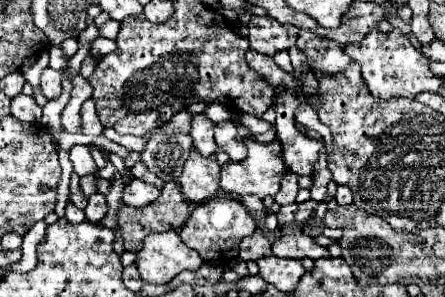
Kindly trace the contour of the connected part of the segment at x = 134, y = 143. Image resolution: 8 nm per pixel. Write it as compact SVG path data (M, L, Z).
M105 128L103 134L111 141L124 146L127 150L135 150L135 152L139 152L139 150L143 150L145 146L143 144L147 144L147 140L149 138L153 138L153 134L151 136L145 136L145 138L137 138L137 136L133 135L120 135L114 131L113 128Z

